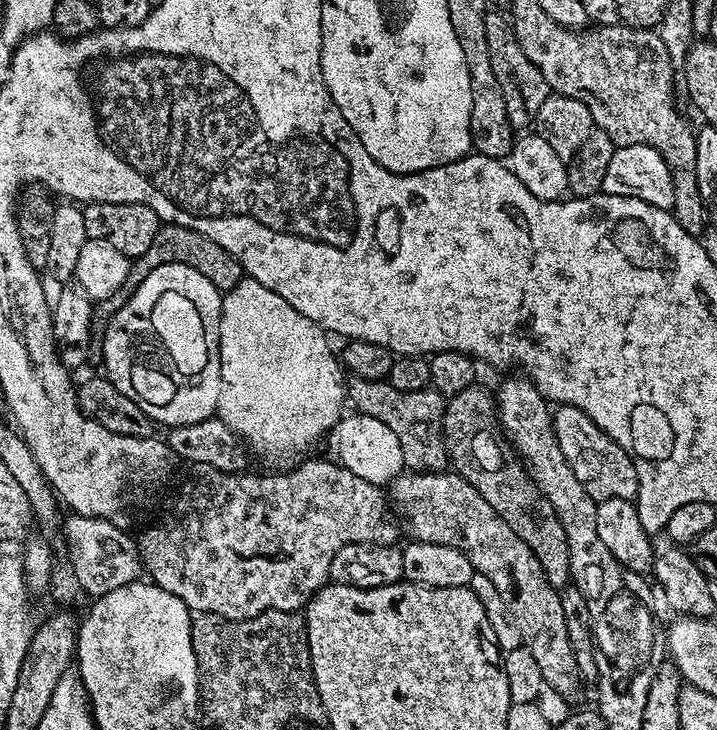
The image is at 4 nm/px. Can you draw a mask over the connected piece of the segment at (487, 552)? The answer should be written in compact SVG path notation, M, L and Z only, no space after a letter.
M405 470L390 485L390 504L395 515L402 518L403 527L412 540L438 542L442 546L462 550L462 554L470 558L473 569L494 582L521 637L526 638L527 648L538 661L542 678L549 689L553 688L560 696L568 696L582 684L580 671L570 650L570 638L566 634L560 592L546 582L546 574L529 546L510 530L470 482L464 481L452 470Z

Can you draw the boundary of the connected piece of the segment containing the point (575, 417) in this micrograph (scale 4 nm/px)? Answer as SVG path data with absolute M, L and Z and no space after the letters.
M569 404L559 405L552 412L552 429L556 431L558 446L570 466L574 470L574 478L586 486L586 494L598 502L610 498L626 498L635 501L638 494L638 474L634 470L634 462L609 436L597 426L590 417L582 414Z

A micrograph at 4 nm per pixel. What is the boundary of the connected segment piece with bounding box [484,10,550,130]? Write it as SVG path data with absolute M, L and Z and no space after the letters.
M489 10L484 14L486 51L490 53L490 66L494 66L494 78L498 78L502 98L506 98L506 118L510 126L513 130L528 130L533 127L538 109L542 106L542 102L546 102L550 89L546 78L542 78L538 66L534 66L534 62L526 58L522 46L518 46L509 17L501 12Z

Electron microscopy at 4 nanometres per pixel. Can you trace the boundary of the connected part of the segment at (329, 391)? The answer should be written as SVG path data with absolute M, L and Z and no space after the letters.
M245 278L240 285L223 293L220 313L222 386L216 416L230 426L230 430L234 430L253 453L276 456L279 452L300 452L310 447L320 432L331 433L338 419L336 408L345 407L346 388L343 383L336 384L341 369L337 353L328 352L327 339L329 337L322 334L321 329L311 324L310 318L287 304L286 298L273 296L269 288L264 288L256 280Z

